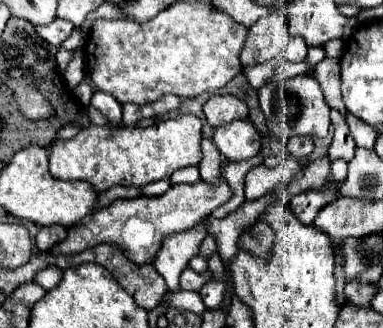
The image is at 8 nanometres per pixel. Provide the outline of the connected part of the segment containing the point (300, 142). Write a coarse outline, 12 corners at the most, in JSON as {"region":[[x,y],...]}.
{"region":[[294,136],[288,140],[292,156],[310,156],[314,144],[310,136]]}

